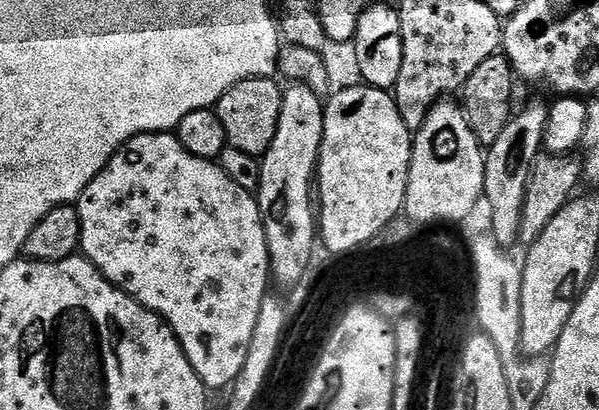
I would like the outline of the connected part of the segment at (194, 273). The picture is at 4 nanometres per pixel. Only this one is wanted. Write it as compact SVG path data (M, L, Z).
M144 132L132 135L129 142L125 142L113 153L111 160L85 186L77 201L79 221L81 222L82 255L94 264L96 270L111 284L117 285L126 296L131 296L139 304L143 304L150 312L157 312L159 317L171 325L175 337L181 342L193 370L207 385L208 389L226 389L232 385L245 364L249 354L250 339L253 337L257 318L264 311L263 299L267 296L267 282L272 279L271 260L266 244L266 232L259 203L256 197L247 189L242 189L216 161L197 158L181 146L178 135L171 132Z

